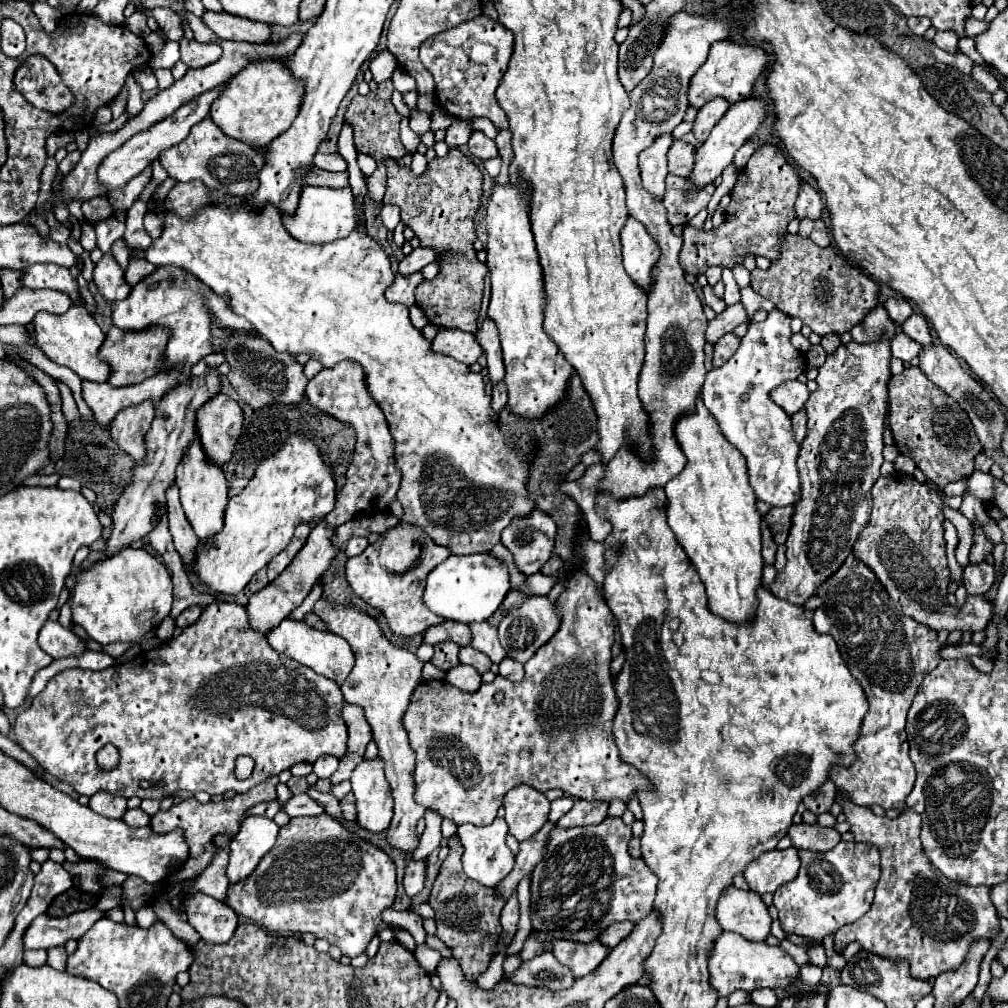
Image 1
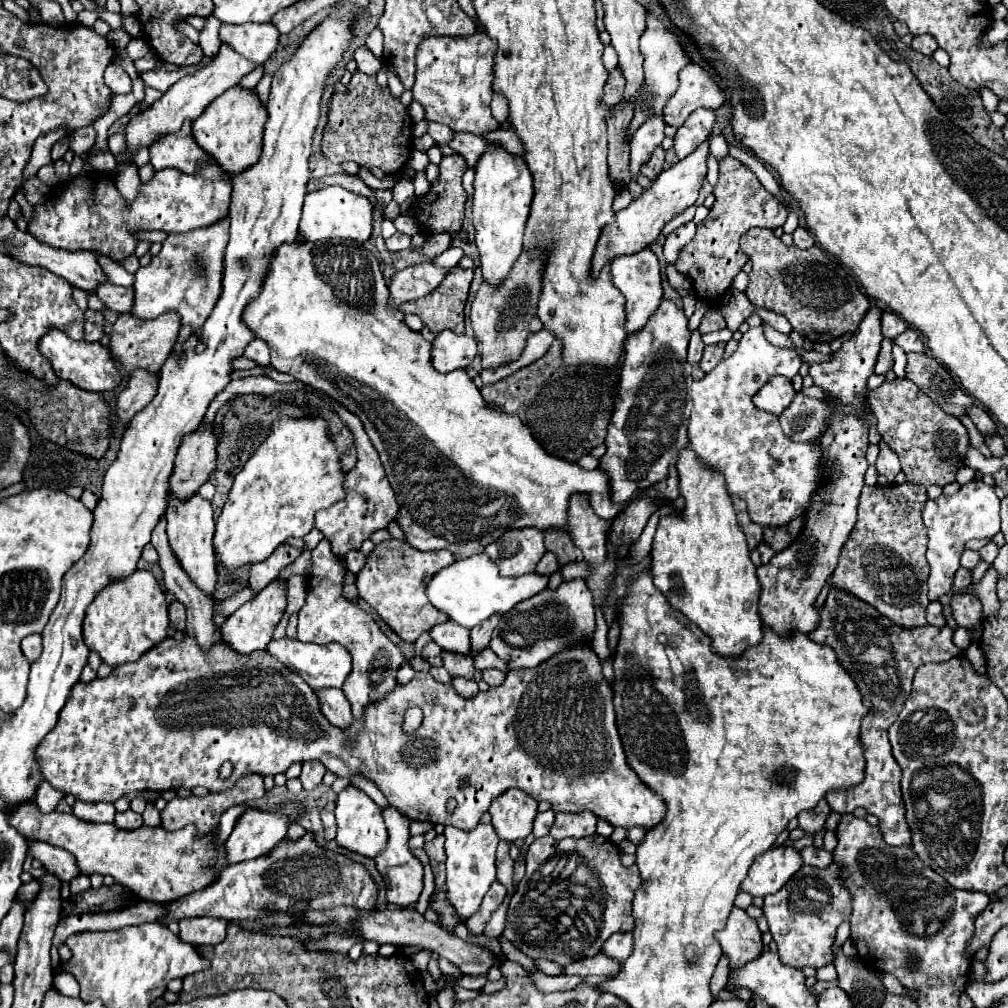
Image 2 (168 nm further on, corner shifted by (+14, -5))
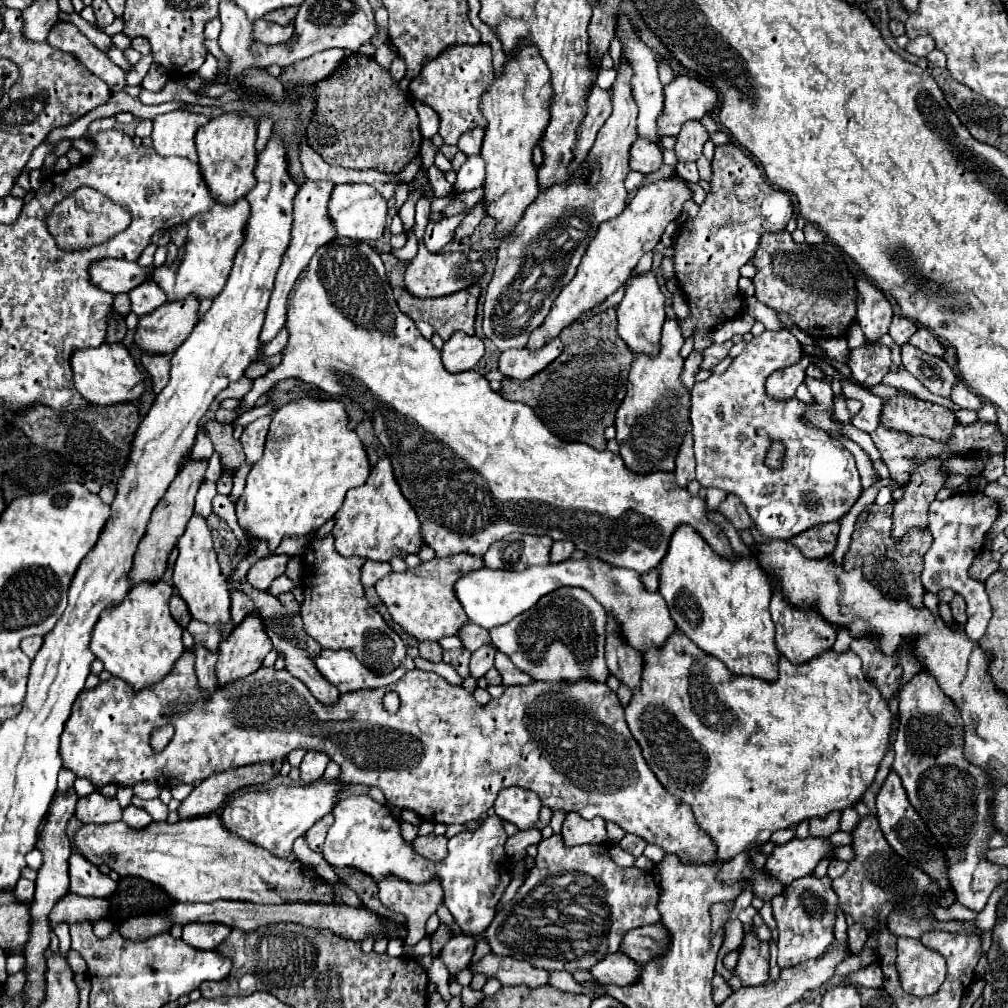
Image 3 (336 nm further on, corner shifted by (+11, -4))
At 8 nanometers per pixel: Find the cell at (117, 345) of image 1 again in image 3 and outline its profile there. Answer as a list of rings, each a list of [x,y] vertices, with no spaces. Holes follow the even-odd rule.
[[[184,298],[184,302],[166,302],[152,314],[142,316],[136,344],[150,354],[176,352],[198,322],[198,306],[196,298]]]

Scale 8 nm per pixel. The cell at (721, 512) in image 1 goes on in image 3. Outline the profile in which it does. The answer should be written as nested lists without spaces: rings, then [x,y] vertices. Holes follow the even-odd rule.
[[[710,512],[708,516],[722,526],[738,554],[736,562],[720,558],[690,526],[678,526],[670,540],[668,554],[658,566],[660,594],[664,596],[680,632],[700,650],[724,662],[736,676],[756,676],[774,682],[778,676],[780,652],[774,644],[774,624],[768,612],[772,586],[756,558],[748,554],[748,548],[736,534],[734,526],[718,512]]]

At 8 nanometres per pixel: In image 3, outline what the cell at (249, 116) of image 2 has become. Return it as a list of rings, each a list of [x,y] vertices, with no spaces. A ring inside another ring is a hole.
[[[222,114],[212,118],[196,134],[198,166],[212,190],[212,196],[218,204],[234,204],[238,198],[248,194],[254,186],[254,168],[256,168],[256,122],[250,116]]]

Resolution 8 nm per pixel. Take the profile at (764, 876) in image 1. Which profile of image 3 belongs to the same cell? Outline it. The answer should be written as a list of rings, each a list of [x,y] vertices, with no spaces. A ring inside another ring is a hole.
[[[794,838],[788,844],[776,846],[764,868],[770,876],[788,886],[792,880],[812,874],[824,858],[834,858],[834,844],[828,838]]]

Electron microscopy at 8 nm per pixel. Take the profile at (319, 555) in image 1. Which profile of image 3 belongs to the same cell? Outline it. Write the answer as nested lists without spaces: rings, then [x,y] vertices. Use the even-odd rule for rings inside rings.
[[[250,614],[234,628],[228,640],[220,642],[220,658],[216,662],[218,686],[228,686],[258,670],[270,650],[272,642],[264,632],[262,620],[256,614]]]

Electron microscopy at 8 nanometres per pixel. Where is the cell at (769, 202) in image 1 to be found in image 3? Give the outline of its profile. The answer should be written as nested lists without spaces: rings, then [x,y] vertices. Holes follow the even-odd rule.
[[[734,144],[716,146],[712,158],[712,180],[706,200],[696,218],[686,220],[674,242],[674,268],[680,290],[690,306],[688,318],[680,320],[684,338],[694,336],[694,350],[712,346],[710,334],[718,324],[736,318],[742,312],[742,294],[738,290],[740,266],[744,266],[766,232],[780,232],[792,218],[790,196],[768,186],[756,164]]]

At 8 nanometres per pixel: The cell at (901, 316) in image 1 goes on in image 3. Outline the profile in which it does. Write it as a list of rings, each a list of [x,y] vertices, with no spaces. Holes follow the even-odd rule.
[[[894,316],[894,320],[892,320],[892,324],[890,324],[890,336],[892,336],[892,340],[898,344],[898,346],[902,346],[902,344],[906,344],[908,342],[908,338],[914,334],[918,330],[918,326],[916,324],[912,324],[908,318],[902,318],[902,316]]]

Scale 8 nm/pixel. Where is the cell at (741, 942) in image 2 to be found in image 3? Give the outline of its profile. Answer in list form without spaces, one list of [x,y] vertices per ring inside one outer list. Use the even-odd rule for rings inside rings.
[[[752,932],[742,940],[740,960],[736,966],[736,976],[744,986],[762,986],[770,978],[770,952],[768,944],[760,942]]]

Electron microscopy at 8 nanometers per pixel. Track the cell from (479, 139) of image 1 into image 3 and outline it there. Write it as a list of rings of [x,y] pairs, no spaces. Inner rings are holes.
[[[482,128],[468,130],[468,132],[464,132],[464,134],[460,136],[460,140],[458,140],[458,150],[460,150],[460,152],[464,152],[466,156],[480,154],[482,138],[484,138],[484,130],[482,130]]]

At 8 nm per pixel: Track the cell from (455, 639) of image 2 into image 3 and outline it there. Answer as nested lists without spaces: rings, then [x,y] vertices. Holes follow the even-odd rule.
[[[468,622],[466,626],[462,626],[460,638],[462,638],[464,646],[466,646],[470,652],[476,652],[478,648],[482,648],[482,646],[486,646],[486,644],[492,644],[488,630],[484,630],[484,628],[480,628],[480,626],[472,624],[472,622]]]

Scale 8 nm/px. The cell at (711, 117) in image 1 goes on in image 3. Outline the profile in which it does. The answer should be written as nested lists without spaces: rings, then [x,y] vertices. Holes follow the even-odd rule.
[[[690,120],[682,126],[678,140],[676,140],[676,156],[678,162],[696,162],[702,154],[702,146],[708,140],[706,128],[698,120]]]

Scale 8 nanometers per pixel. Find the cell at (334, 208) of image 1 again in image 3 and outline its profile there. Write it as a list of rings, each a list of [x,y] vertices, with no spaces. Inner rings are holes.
[[[338,184],[330,196],[328,210],[340,236],[366,242],[366,240],[378,240],[384,234],[388,206],[382,194],[378,194],[368,184]]]

